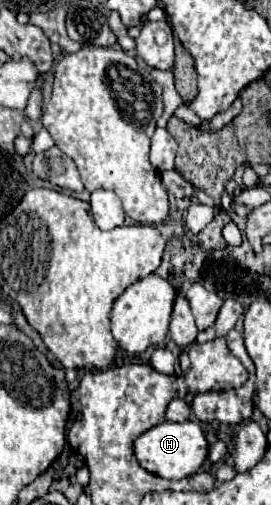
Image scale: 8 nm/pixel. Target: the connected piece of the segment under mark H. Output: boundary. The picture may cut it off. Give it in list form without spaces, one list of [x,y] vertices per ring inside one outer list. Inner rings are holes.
[[[162,422],[148,432],[144,432],[136,442],[134,442],[134,454],[140,462],[142,468],[146,468],[152,474],[158,474],[160,478],[166,480],[182,480],[198,472],[198,468],[206,462],[208,456],[208,440],[204,436],[204,430],[200,428],[198,422]]]

